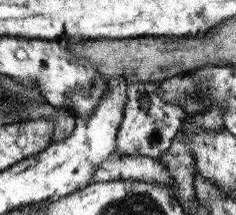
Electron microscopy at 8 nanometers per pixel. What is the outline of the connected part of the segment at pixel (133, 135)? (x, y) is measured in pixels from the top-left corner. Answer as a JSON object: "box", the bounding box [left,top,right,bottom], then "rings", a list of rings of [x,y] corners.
{"box":[117,81,186,160],"rings":[[[160,81],[129,83],[124,115],[117,131],[118,157],[136,155],[159,160],[170,149],[173,139],[181,131],[186,113],[180,106],[164,101],[159,89]]]}

